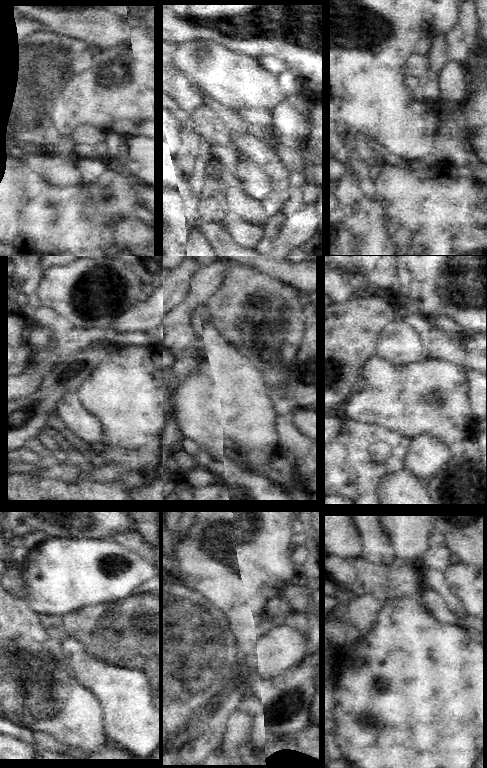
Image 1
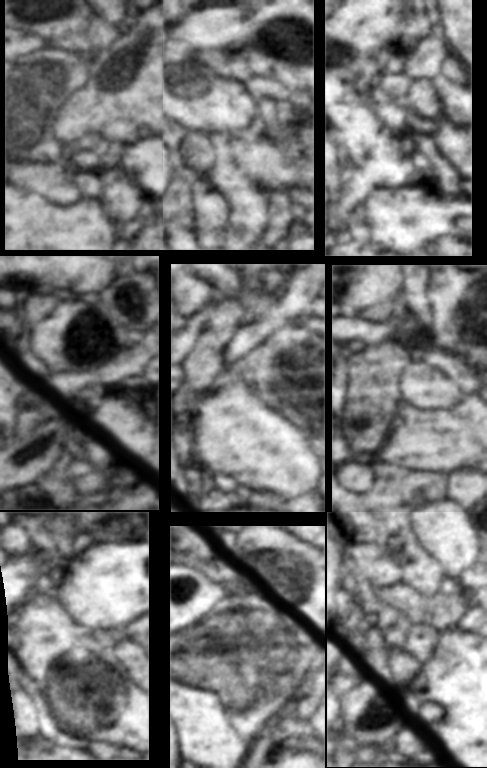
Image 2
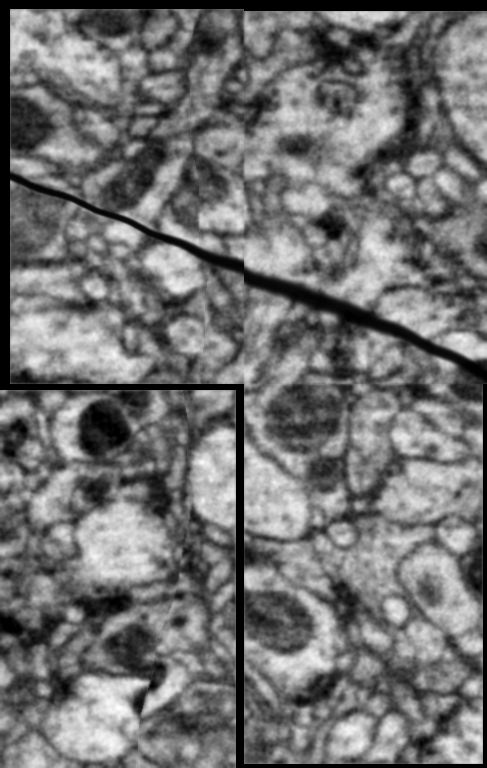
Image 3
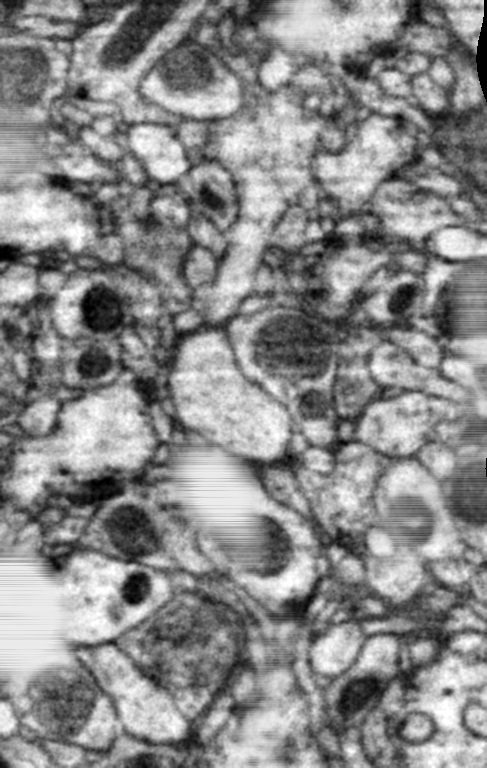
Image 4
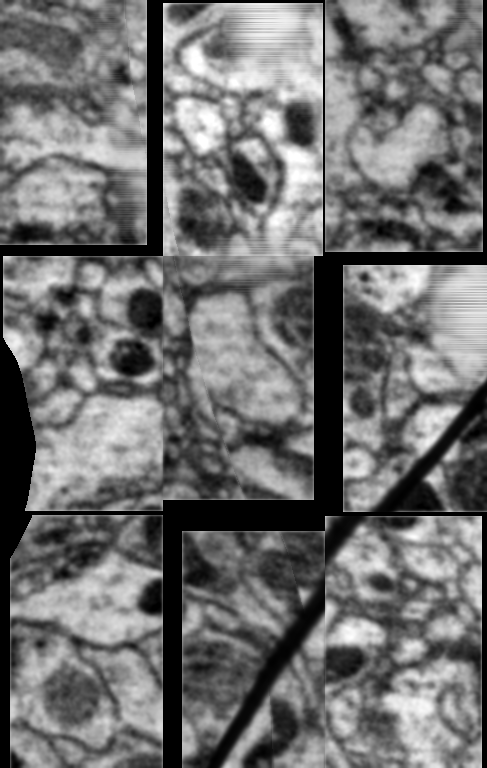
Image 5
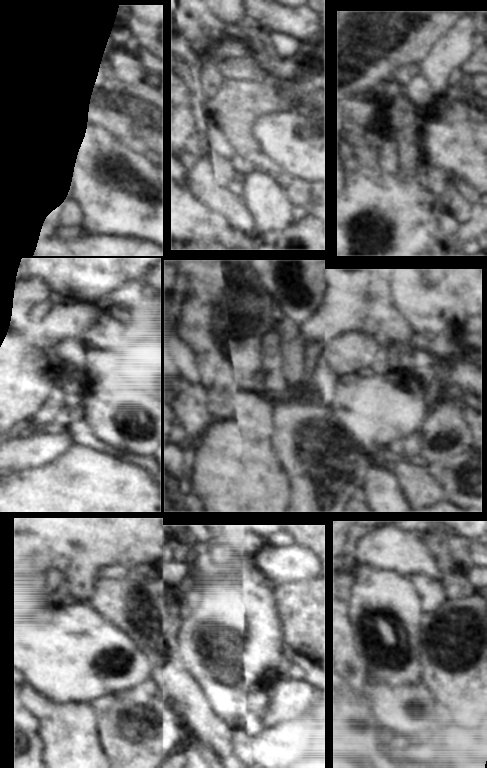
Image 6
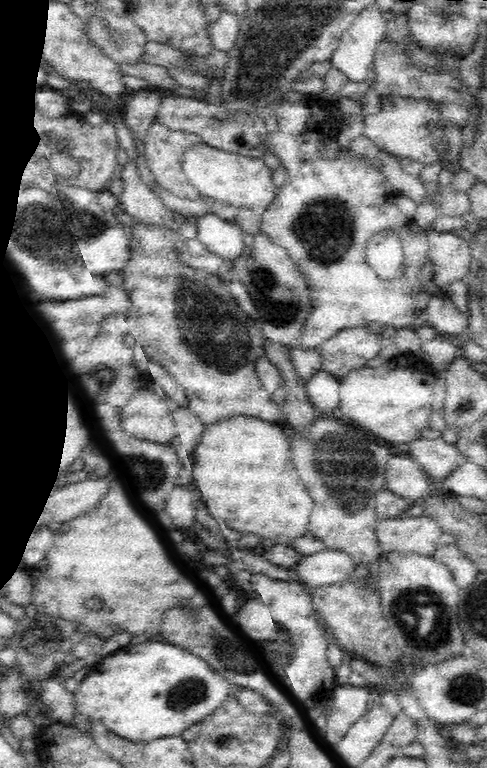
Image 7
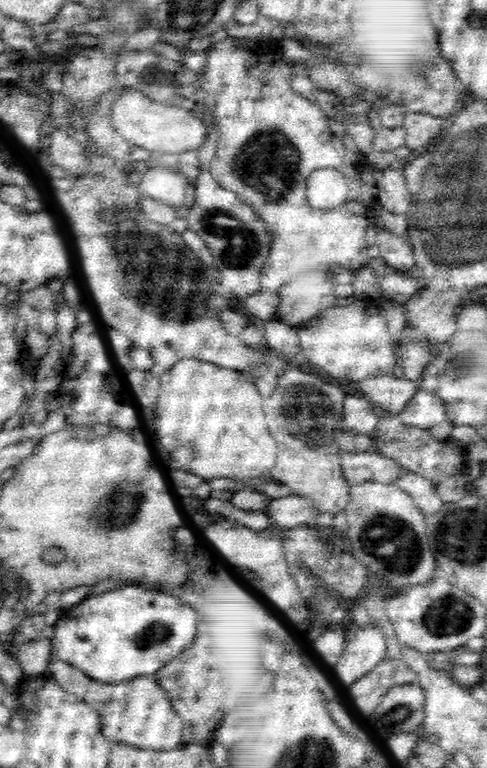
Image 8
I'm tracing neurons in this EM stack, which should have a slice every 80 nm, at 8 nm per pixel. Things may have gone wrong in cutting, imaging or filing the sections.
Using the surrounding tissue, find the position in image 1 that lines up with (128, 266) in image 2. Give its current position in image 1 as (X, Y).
(130, 246)

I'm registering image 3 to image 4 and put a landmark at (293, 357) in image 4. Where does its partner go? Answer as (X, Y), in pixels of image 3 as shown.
(308, 426)

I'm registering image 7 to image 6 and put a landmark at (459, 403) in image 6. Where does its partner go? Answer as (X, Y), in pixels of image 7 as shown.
(468, 370)

